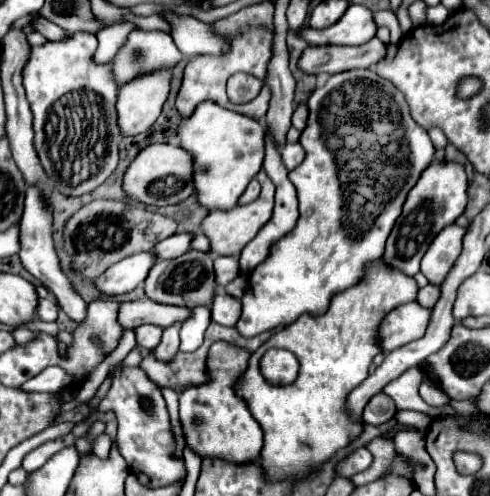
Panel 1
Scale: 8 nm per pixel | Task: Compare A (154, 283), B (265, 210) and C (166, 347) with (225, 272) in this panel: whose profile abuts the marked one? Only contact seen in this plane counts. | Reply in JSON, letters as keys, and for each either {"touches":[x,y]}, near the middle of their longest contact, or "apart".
{"A":{"touches":[214,275]},"B":{"touches":[226,255]},"C":"apart"}

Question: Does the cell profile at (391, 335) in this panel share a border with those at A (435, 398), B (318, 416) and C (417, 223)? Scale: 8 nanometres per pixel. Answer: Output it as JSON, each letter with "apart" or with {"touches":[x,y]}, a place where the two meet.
{"A":"apart","B":{"touches":[383,318]},"C":"apart"}

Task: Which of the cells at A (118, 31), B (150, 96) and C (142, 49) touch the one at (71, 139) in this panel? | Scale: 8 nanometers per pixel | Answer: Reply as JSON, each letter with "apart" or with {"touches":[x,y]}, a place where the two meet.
{"A":{"touches":[94,53]},"B":{"touches":[116,114]},"C":{"touches":[111,75]}}

